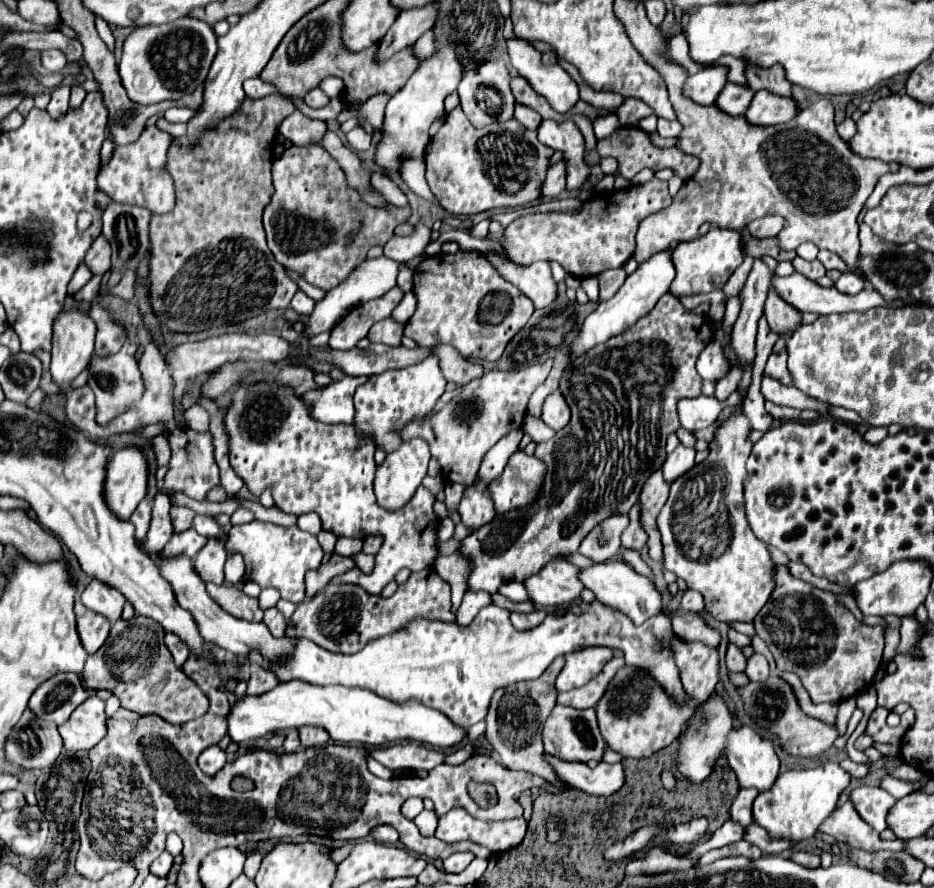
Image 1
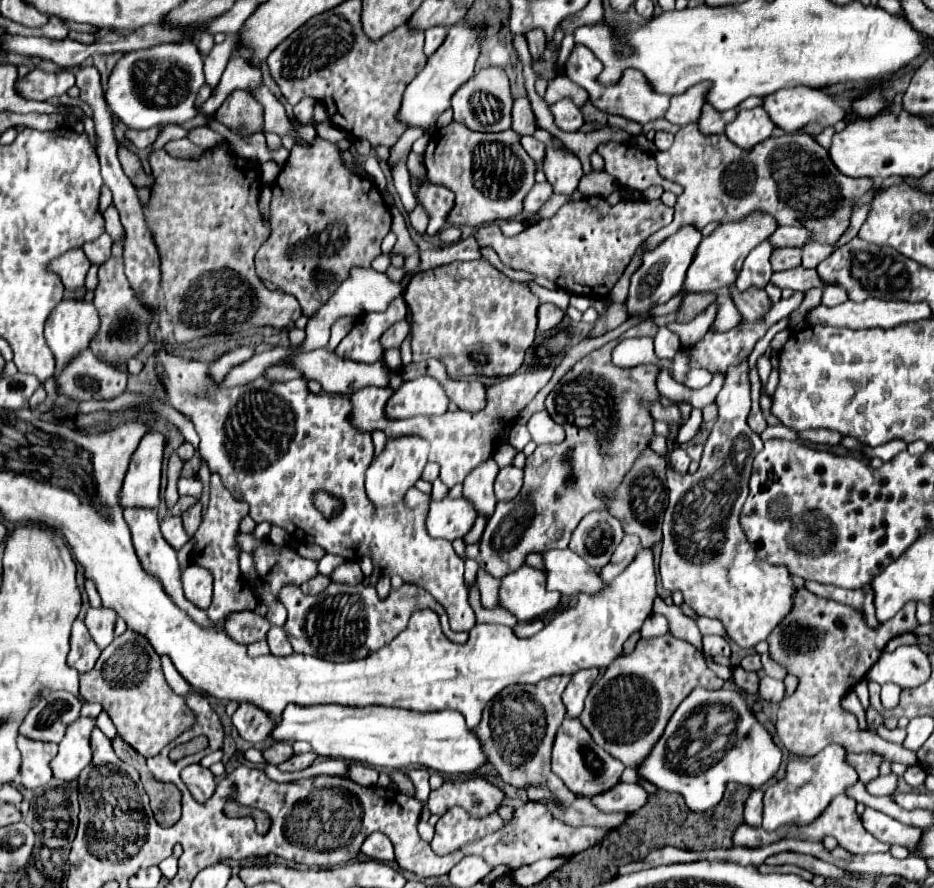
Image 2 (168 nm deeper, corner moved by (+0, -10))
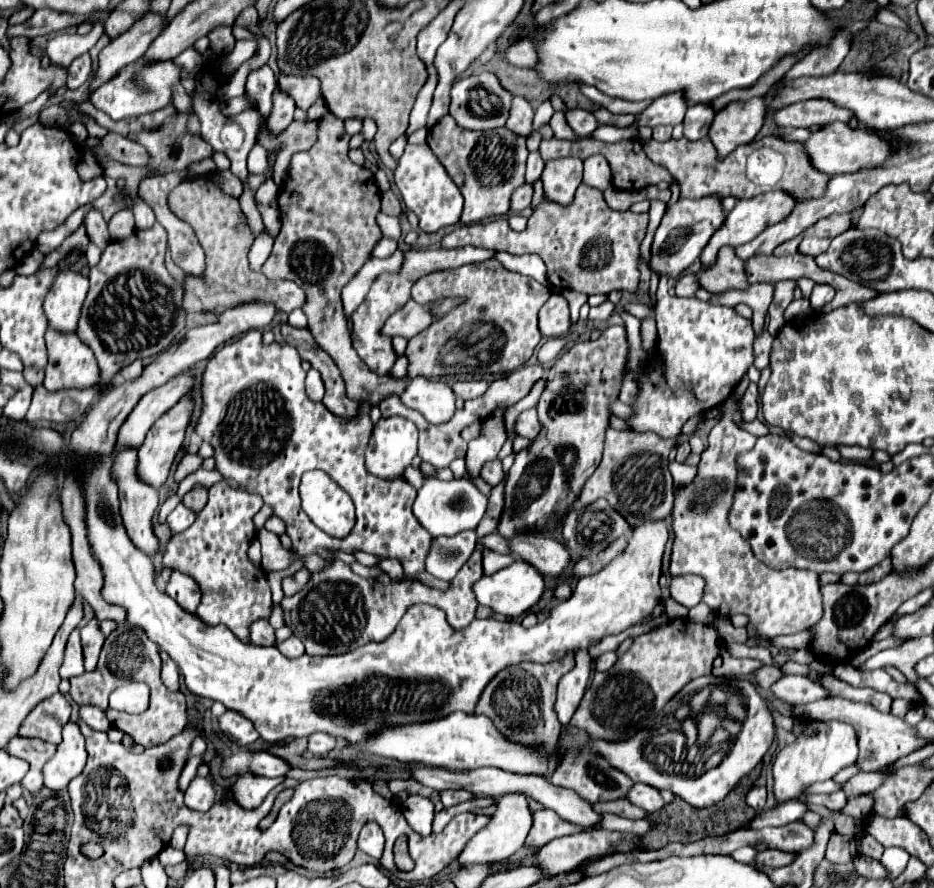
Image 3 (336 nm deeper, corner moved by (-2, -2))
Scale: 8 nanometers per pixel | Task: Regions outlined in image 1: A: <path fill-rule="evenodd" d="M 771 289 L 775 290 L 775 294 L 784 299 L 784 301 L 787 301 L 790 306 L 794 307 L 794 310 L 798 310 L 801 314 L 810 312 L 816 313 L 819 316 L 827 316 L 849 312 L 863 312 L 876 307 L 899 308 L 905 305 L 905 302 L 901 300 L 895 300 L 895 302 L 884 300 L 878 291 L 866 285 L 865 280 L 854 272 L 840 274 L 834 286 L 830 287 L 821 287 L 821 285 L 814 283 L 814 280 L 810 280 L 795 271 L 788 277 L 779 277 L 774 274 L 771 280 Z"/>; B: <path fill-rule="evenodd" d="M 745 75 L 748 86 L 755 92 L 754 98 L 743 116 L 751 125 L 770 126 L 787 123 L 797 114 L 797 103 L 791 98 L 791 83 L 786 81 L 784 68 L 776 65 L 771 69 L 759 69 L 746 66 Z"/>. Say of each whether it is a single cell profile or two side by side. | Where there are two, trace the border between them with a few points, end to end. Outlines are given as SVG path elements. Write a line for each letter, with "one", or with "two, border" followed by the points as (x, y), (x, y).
A: two, border (865, 284), (861, 290), (854, 293), (842, 292), (834, 286)
B: two, border (755, 92), (758, 89), (764, 89), (790, 98)

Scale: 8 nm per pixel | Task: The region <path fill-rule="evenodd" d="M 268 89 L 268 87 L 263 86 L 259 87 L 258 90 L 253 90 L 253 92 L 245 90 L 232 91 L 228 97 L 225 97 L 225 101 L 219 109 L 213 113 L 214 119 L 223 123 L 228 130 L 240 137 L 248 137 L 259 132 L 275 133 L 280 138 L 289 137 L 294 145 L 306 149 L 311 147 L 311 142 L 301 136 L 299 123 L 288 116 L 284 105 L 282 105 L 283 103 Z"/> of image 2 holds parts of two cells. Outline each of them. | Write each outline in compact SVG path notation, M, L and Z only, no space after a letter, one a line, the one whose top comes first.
M263 86L259 87L258 90L253 90L255 98L260 100L264 106L265 132L275 133L280 138L289 137L294 145L306 149L311 147L311 142L301 136L299 123L288 116L283 103L268 89L268 87Z
M232 91L213 115L216 121L240 137L265 132L264 106L253 92Z

